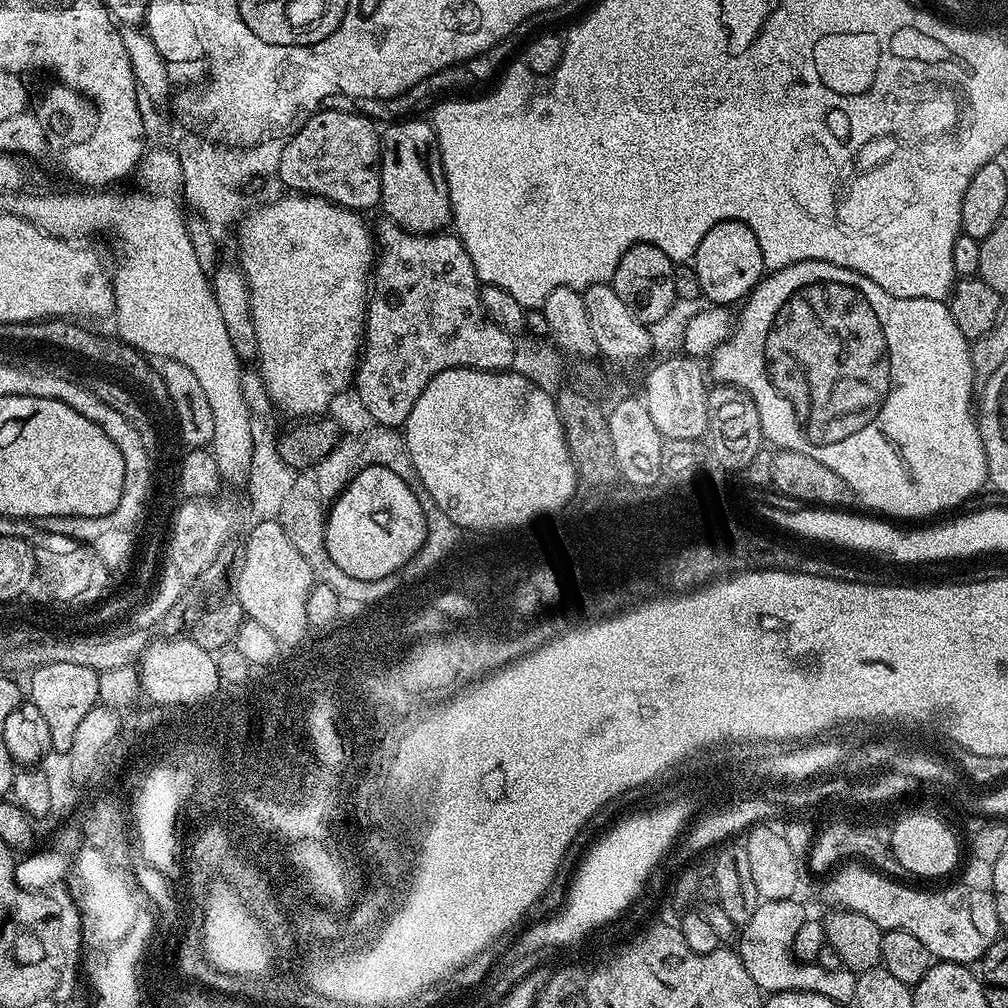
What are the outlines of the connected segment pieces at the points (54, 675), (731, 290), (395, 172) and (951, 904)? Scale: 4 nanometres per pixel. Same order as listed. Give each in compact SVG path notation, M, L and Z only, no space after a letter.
M67 662L41 664L31 674L33 676L30 703L42 710L42 718L46 718L46 726L50 726L51 751L68 753L82 718L86 718L86 714L90 714L90 710L97 707L100 699L100 677L94 669Z
M727 220L718 226L714 226L698 242L698 250L694 257L694 267L698 274L698 286L700 295L712 306L731 306L730 304L743 301L748 293L760 283L765 275L764 259L762 258L762 246L758 246L758 238L754 238L754 230L737 220Z
M401 118L387 125L382 132L382 151L380 153L380 202L383 215L398 225L404 232L413 232L416 236L440 234L449 227L453 219L450 190L442 166L438 138L431 123L424 118Z
M848 862L837 867L827 877L824 884L824 900L836 910L862 914L870 918L882 930L906 930L906 934L914 934L922 946L937 961L949 964L971 965L983 960L986 950L1001 935L1002 925L996 909L996 902L991 891L980 888L967 888L960 884L957 888L944 888L941 892L923 892L920 888L907 888L900 880L891 880L887 874L877 872L860 862Z

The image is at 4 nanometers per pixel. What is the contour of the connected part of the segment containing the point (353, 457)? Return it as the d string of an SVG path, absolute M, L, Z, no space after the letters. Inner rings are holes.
M376 424L371 427L368 430L341 437L334 450L330 454L326 454L326 458L322 458L322 462L318 462L312 468L303 469L297 475L294 490L286 498L286 502L282 502L282 516L289 525L314 524L314 520L316 520L314 516L302 518L300 514L308 514L308 512L298 512L298 510L316 510L314 504L318 502L318 494L322 494L322 506L328 512L334 501L344 493L344 487L358 473L370 466L382 466L386 470L394 470L394 474L398 474L398 478L402 478L402 482L406 482L406 486L412 488L412 492L418 500L424 500L424 504L432 504L434 497L430 494L430 490L426 490L426 486L414 466L414 458L410 458L403 433L384 425ZM332 492L334 492L334 498L330 498Z

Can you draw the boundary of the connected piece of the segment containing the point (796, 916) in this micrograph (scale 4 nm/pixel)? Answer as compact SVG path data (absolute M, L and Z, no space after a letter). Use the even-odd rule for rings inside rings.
M797 899L766 900L758 904L758 908L747 917L747 924L741 929L738 941L738 955L740 961L750 974L755 984L762 992L775 994L777 992L796 991L800 984L808 984L812 980L812 972L816 976L824 976L825 967L817 964L804 964L792 953L792 942L795 931L808 918L803 906ZM751 916L751 917L750 917Z

